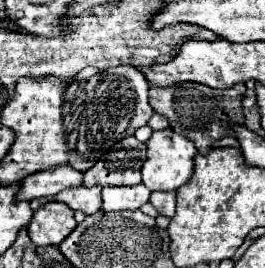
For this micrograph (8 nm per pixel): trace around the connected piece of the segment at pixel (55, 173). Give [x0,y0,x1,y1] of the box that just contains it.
[19,165,83,201]

